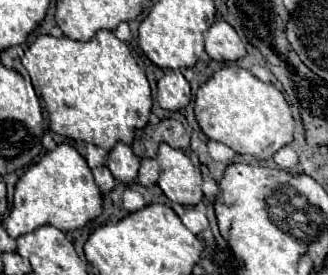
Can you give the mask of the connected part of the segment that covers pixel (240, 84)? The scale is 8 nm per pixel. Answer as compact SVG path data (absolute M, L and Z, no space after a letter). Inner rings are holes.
M228 64L228 66L218 68L198 88L196 102L194 102L194 112L196 112L196 120L198 120L198 124L202 128L202 132L210 140L222 142L222 144L230 146L232 150L236 150L238 154L250 154L254 158L270 158L282 146L292 142L294 120L292 120L292 112L290 112L290 106L288 106L284 94L274 84L258 80L252 72L248 72L246 68L240 68L236 64Z

